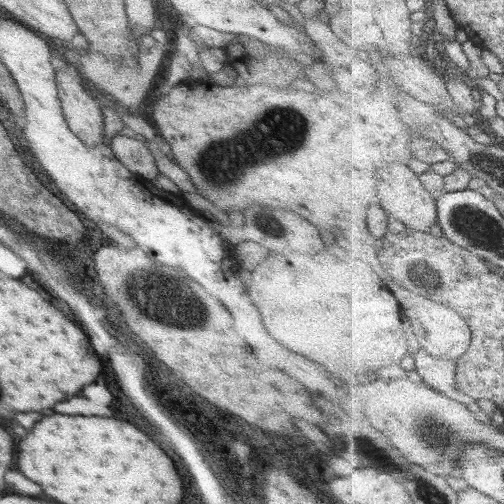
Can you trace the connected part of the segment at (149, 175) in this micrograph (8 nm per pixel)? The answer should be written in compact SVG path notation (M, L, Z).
M116 134L106 143L111 147L111 151L119 162L135 176L139 176L147 182L157 176L158 171L153 156L139 140Z

